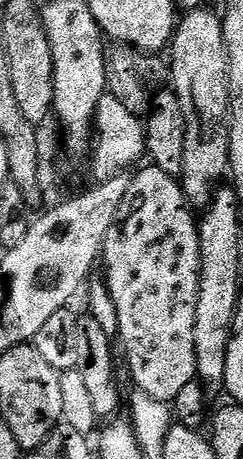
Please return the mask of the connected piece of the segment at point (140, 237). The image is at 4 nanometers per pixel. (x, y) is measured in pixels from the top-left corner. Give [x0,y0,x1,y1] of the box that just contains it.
[102,168,200,403]

